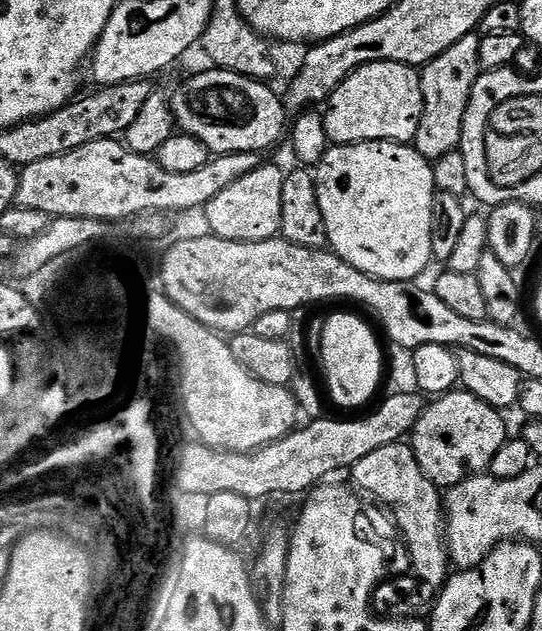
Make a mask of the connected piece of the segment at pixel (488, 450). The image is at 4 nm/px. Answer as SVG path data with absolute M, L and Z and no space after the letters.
M464 390L446 392L444 396L426 403L423 414L415 422L411 433L411 447L423 474L427 474L427 478L431 478L438 488L448 490L470 474L484 473L489 467L491 458L495 458L495 454L499 451L499 446L503 446L507 439L505 420L501 416L504 415L498 409Z

